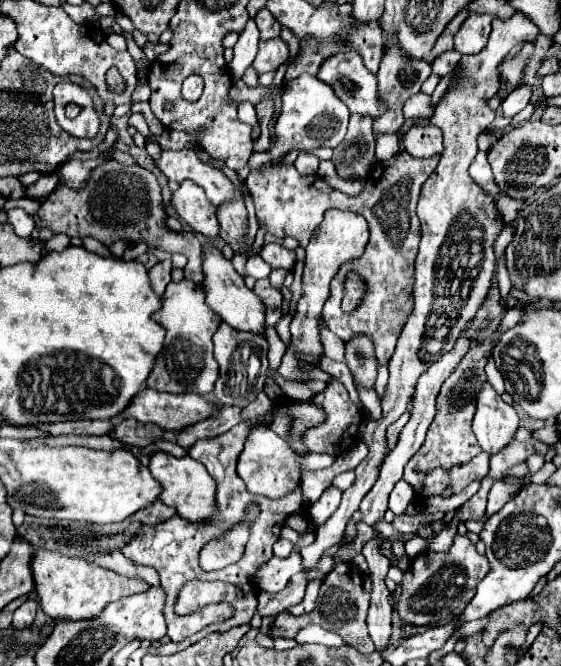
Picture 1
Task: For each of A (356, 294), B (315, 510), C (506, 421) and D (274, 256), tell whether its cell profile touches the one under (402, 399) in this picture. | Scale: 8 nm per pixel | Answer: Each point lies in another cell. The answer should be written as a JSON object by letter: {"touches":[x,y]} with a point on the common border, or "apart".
{"A":"apart","B":{"touches":[333,513]},"C":"apart","D":"apart"}

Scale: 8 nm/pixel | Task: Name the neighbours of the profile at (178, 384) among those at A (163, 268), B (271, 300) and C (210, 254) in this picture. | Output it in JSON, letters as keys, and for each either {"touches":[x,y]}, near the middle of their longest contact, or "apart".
{"A":{"touches":[165,288]},"B":"apart","C":{"touches":[208,304]}}

